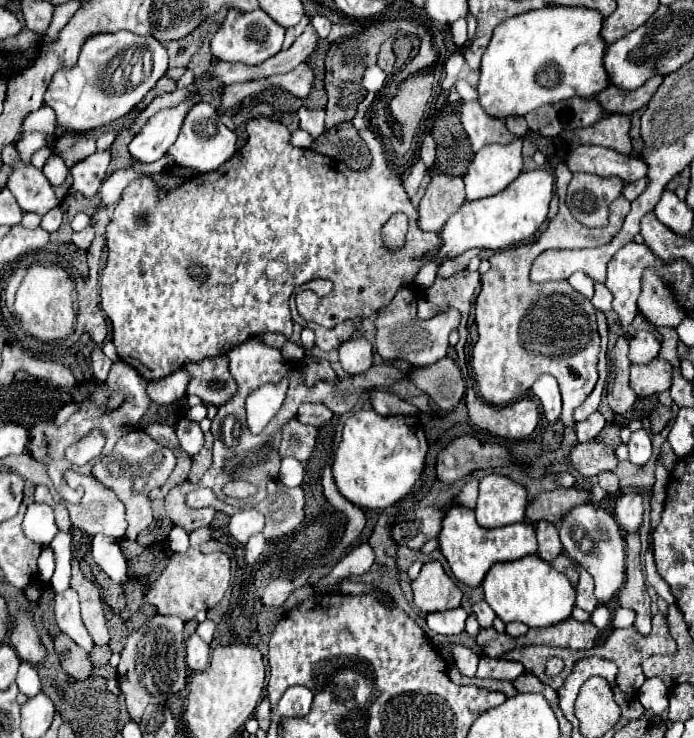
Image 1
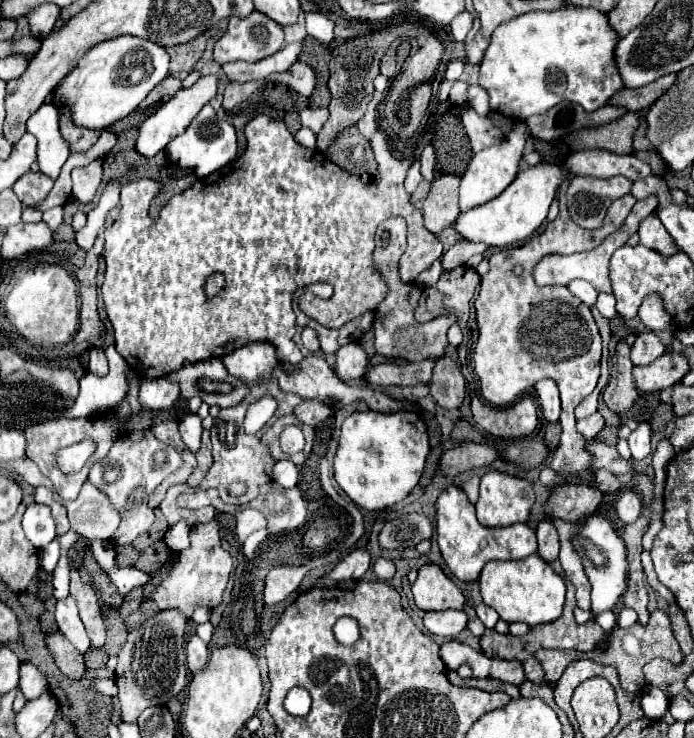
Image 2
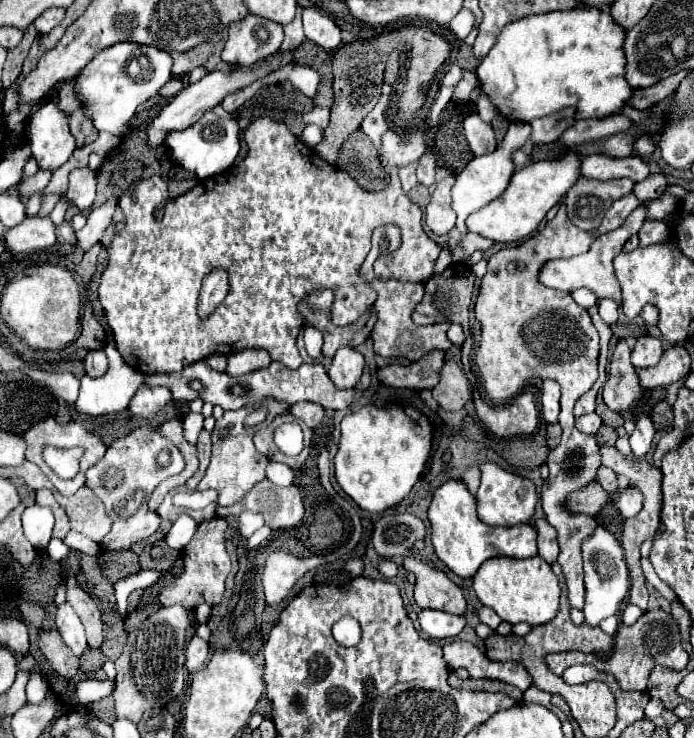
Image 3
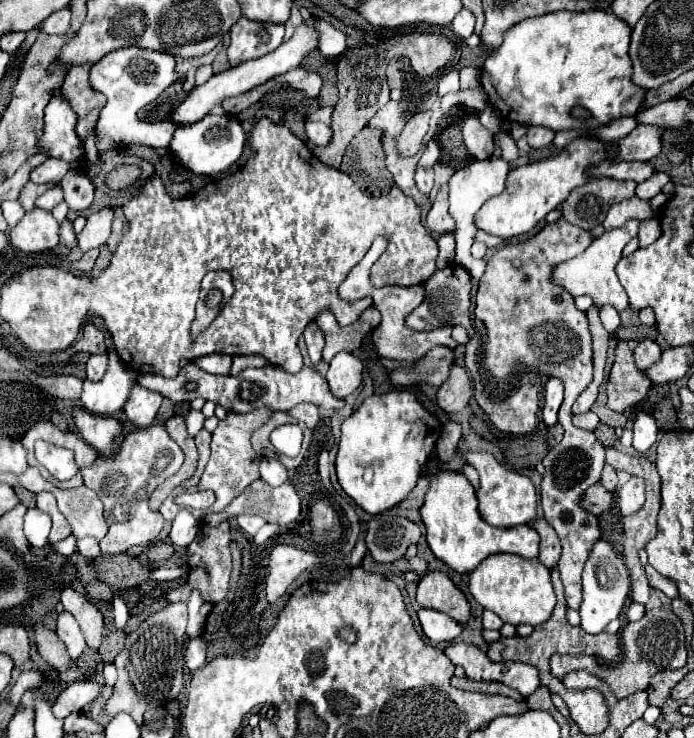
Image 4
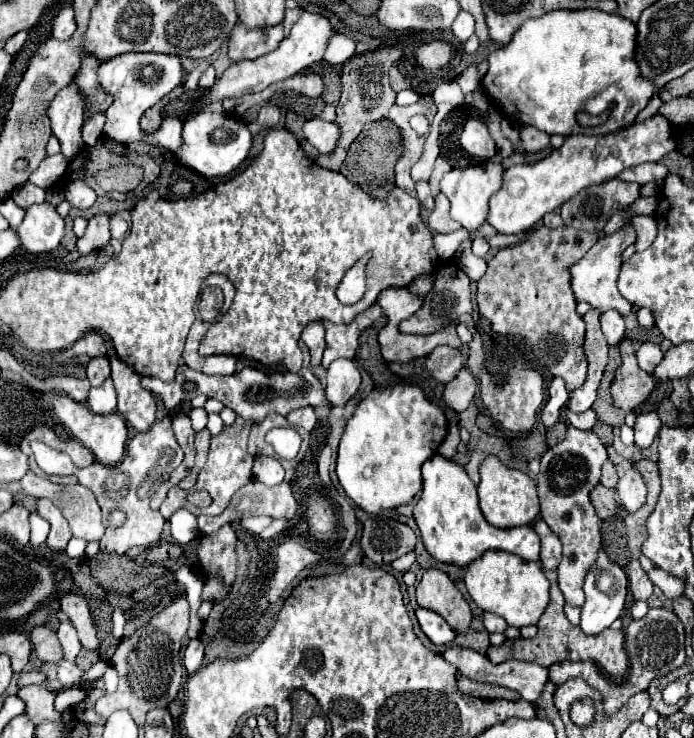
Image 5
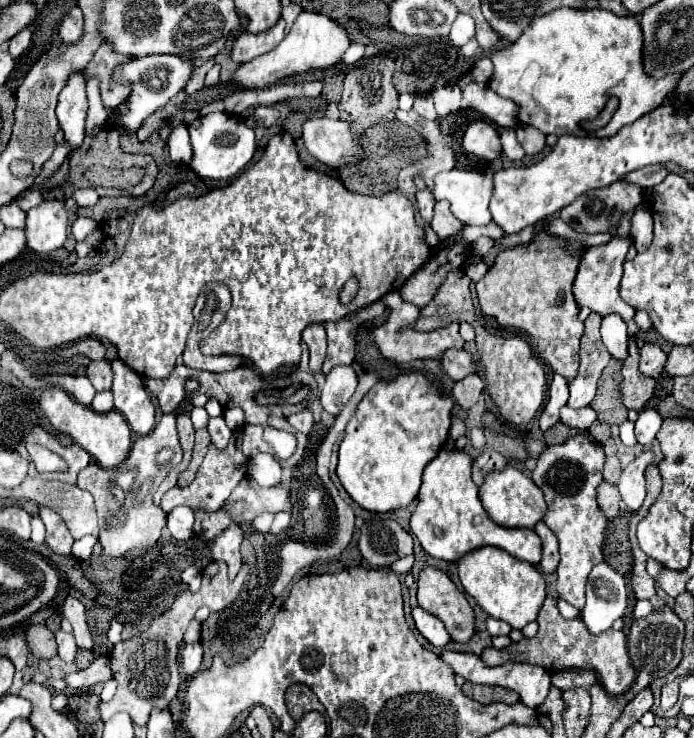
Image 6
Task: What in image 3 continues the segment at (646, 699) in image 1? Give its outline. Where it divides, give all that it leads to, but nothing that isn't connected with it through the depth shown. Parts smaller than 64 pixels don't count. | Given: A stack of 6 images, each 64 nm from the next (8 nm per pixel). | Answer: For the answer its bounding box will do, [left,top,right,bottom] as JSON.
[646,698,664,720]

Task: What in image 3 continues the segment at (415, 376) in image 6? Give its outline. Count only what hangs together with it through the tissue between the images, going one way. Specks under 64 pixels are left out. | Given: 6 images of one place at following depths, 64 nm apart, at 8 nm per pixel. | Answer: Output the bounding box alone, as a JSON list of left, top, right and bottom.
[334,404,432,512]

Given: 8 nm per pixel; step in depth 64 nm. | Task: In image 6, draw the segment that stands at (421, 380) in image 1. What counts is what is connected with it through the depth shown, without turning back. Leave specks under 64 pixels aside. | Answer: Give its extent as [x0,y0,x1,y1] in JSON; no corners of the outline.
[450,374,484,410]

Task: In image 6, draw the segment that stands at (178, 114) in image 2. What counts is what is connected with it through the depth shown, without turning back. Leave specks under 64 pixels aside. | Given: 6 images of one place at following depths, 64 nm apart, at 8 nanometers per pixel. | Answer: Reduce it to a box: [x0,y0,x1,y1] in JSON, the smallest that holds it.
[230,12,350,90]

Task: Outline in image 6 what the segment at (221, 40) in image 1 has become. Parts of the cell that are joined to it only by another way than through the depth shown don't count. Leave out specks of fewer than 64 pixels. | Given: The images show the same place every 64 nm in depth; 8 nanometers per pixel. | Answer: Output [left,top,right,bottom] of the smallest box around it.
[232,20,284,64]

